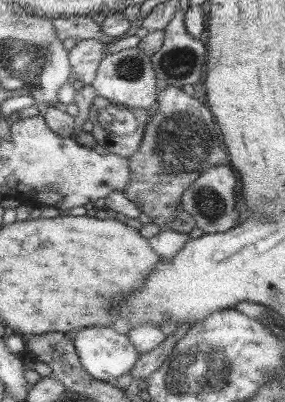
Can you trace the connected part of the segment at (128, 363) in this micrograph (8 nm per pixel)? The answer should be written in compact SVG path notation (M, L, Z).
M87 327L72 335L82 368L94 379L103 383L113 382L132 371L140 358L137 349L124 331L114 327Z

